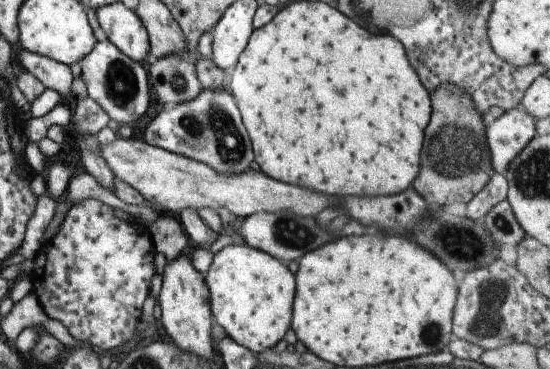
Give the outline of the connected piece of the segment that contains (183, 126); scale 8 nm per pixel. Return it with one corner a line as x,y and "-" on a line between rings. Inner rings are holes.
228,87
201,89
196,97
164,107
144,131
144,142
197,162
207,163
219,174
242,174
252,160
248,134

